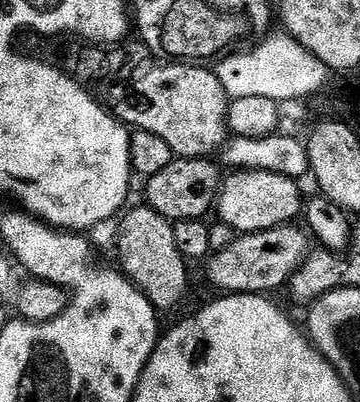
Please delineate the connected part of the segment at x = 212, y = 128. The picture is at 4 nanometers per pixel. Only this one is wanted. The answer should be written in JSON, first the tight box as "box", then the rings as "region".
{"box":[112,63,230,159],"region":[[[190,63],[190,71],[184,71],[178,85],[176,101],[166,101],[168,105],[160,105],[160,113],[156,117],[146,117],[144,111],[133,111],[132,103],[122,103],[112,111],[115,118],[125,126],[152,133],[160,137],[177,158],[197,159],[215,156],[227,143],[229,126],[221,119],[227,116],[230,98],[223,87],[221,76]]]}

